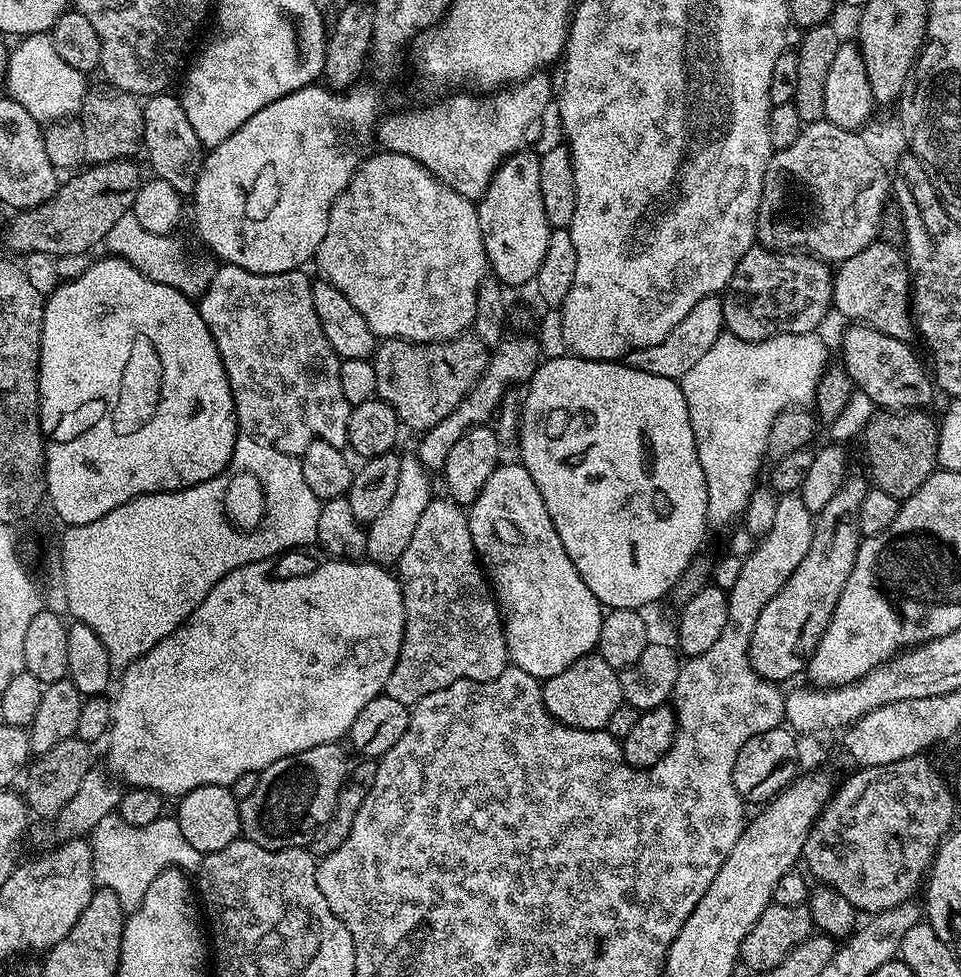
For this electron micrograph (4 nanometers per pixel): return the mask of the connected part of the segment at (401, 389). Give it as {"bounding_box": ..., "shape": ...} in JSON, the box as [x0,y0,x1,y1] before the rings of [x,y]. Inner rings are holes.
{"bounding_box":[371,334,490,429],"shape":[[[475,334],[439,340],[437,344],[381,339],[371,357],[374,374],[378,378],[376,396],[392,407],[405,429],[433,428],[445,420],[476,386],[488,368],[489,355],[490,349]]]}

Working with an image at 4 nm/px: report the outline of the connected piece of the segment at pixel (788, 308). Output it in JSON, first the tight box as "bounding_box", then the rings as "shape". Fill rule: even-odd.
{"bounding_box":[722,245,833,341],"shape":[[[753,245],[735,268],[722,296],[727,333],[743,341],[762,341],[779,333],[816,332],[832,308],[833,275],[831,265],[811,253],[773,252]]]}

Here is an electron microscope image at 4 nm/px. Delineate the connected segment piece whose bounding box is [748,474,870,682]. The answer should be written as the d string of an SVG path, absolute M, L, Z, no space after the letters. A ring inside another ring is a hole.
M856 474L849 475L838 494L834 494L834 498L830 498L830 502L815 513L814 536L810 550L806 550L806 558L798 562L798 570L790 574L786 586L782 586L782 590L766 602L766 610L758 614L748 657L753 670L762 678L781 682L799 672L801 675L807 669L812 652L819 646L822 634L832 620L838 598L850 578L850 570L854 570L854 562L858 558L862 539L858 530L858 510L870 487L865 477L864 480Z

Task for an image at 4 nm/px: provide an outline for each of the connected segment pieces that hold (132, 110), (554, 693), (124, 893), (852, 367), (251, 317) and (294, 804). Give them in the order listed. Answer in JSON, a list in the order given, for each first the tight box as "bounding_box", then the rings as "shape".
[{"bounding_box":[78,86,144,165],"shape":[[[111,86],[103,87],[93,87],[88,91],[78,113],[84,158],[89,165],[135,157],[135,152],[141,151],[144,142],[144,105],[141,97]]]},{"bounding_box":[543,654,624,730],"shape":[[[589,654],[578,658],[562,674],[554,674],[543,681],[544,705],[550,715],[560,724],[582,730],[607,729],[610,717],[618,706],[624,703],[620,673],[598,654]]]},{"bounding_box":[90,814,202,913],"shape":[[[118,814],[107,816],[102,818],[102,822],[98,822],[98,826],[92,828],[90,843],[92,846],[92,879],[99,887],[110,890],[114,898],[118,898],[125,913],[130,913],[140,907],[140,903],[146,898],[146,890],[150,890],[150,882],[154,882],[154,878],[162,874],[162,870],[179,868],[185,874],[192,874],[199,869],[202,859],[202,853],[194,850],[190,842],[186,842],[178,822],[168,814],[162,814],[154,822],[145,824],[131,824]]]},{"bounding_box":[840,322,934,414],"shape":[[[852,322],[847,327],[840,352],[844,355],[842,366],[848,371],[853,385],[864,392],[877,409],[886,412],[903,414],[927,409],[934,393],[934,380],[912,353],[913,345],[890,334],[882,334],[869,324]]]},{"bounding_box":[198,262,354,458],"shape":[[[230,262],[221,263],[219,267],[213,271],[212,281],[204,295],[199,297],[198,307],[200,309],[200,323],[207,326],[210,339],[216,343],[216,349],[222,358],[222,366],[226,370],[226,378],[230,382],[239,431],[258,442],[270,445],[271,448],[277,448],[282,454],[297,458],[312,445],[314,438],[322,442],[330,442],[330,446],[335,448],[347,449],[348,423],[350,422],[350,414],[354,405],[346,402],[346,398],[342,394],[342,381],[338,378],[341,357],[337,356],[336,351],[330,346],[326,334],[322,334],[322,322],[318,322],[318,314],[314,310],[314,298],[312,297],[313,281],[311,279],[308,280],[307,271],[297,270],[295,272],[259,276],[246,268],[234,266]]]},{"bounding_box":[239,743,350,850],"shape":[[[339,743],[314,746],[290,758],[278,758],[255,777],[256,785],[248,797],[239,801],[240,830],[247,839],[270,850],[303,848],[312,841],[312,835],[328,821],[336,809],[336,799],[350,760],[344,757]]]}]

